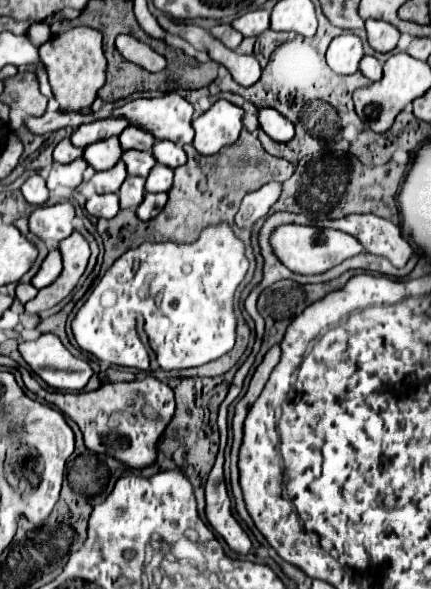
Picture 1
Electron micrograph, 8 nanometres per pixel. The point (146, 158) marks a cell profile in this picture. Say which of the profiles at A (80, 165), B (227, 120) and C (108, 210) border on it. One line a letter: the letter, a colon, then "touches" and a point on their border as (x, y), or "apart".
A: apart
B: apart
C: apart

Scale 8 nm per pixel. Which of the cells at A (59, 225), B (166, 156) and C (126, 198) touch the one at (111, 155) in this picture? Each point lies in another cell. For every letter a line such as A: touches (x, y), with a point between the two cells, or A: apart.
A: apart
B: apart
C: apart

